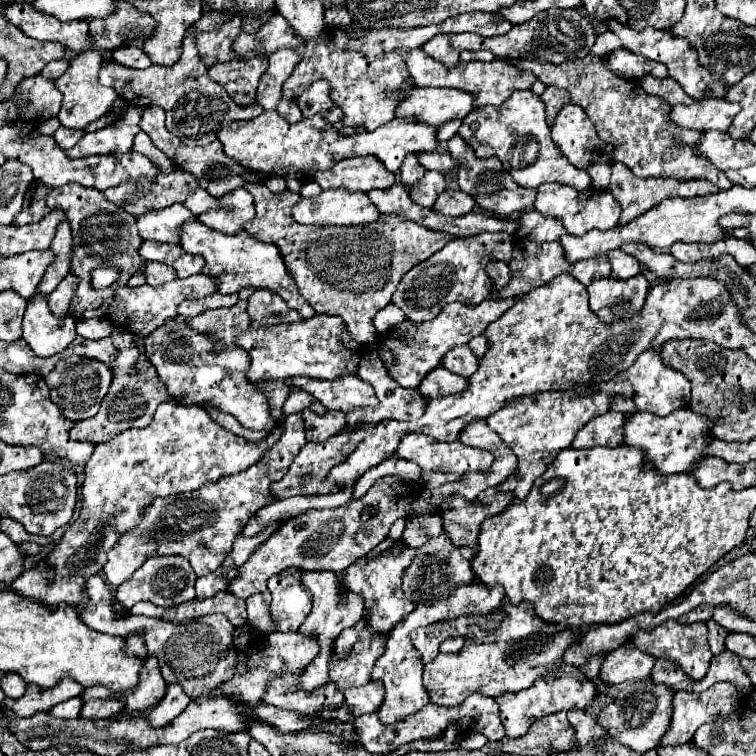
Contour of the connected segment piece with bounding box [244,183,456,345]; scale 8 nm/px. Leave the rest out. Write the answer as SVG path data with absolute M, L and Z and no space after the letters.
M248 183L244 189L252 193L256 205L256 215L244 229L260 241L274 243L280 249L300 295L316 309L316 313L342 317L346 329L360 341L360 345L370 345L370 335L376 335L372 317L382 309L382 303L390 301L400 279L448 241L456 239L450 233L432 231L396 215L380 215L376 221L360 227L300 225L290 213L292 205L298 201L298 193L288 189L272 193L264 183Z

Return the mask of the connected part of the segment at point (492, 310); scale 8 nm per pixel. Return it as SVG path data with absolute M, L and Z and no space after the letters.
M488 297L484 299L480 305L464 305L464 303L450 303L446 305L440 315L432 321L424 321L424 323L414 323L414 321L402 321L398 327L386 331L380 337L380 345L390 349L394 363L386 365L388 367L388 375L402 387L418 387L420 381L438 367L440 357L444 357L444 353L448 353L452 347L456 345L464 345L468 343L472 337L482 335L486 325L490 325L492 321L496 321L498 317L502 317L502 313L506 313L516 299L504 299L500 301L500 297Z

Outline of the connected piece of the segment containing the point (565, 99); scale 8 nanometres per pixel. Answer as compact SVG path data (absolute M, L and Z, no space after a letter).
M546 87L546 91L542 93L540 99L542 99L544 105L546 105L548 125L550 125L550 121L556 117L558 109L562 109L562 105L570 103L570 97L566 95L566 91L564 91L564 89L558 89L558 87Z

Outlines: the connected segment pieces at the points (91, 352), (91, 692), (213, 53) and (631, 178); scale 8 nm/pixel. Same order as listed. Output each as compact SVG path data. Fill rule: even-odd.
M76 337L74 341L86 341L86 347L82 347L82 351L76 349L76 353L82 353L82 355L86 353L86 357L98 359L98 361L102 361L106 365L112 365L112 361L116 359L116 349L114 349L110 337L98 339L98 341L90 341L90 339L84 339L84 337Z
M88 687L82 695L82 699L108 699L108 697L116 697L116 693L112 693L106 687Z
M234 17L226 25L212 29L208 33L196 33L196 47L206 65L214 65L220 61L230 61L236 59L238 55L232 51L232 43L242 31L242 21L240 17Z
M614 163L612 165L612 183L608 187L608 191L616 197L616 201L622 205L622 215L618 225L628 225L632 219L640 217L644 211L648 211L650 207L658 205L660 201L668 199L668 197L700 197L700 195L710 195L710 193L718 193L720 189L714 183L708 183L704 179L690 179L690 181L678 181L674 177L636 177L624 163Z

